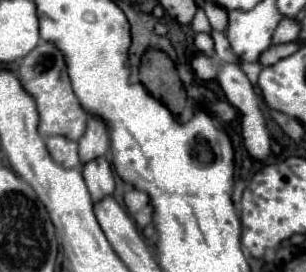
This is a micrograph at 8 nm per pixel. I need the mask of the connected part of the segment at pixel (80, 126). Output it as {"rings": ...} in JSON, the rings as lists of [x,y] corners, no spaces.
{"rings":[[[41,41],[19,65],[17,69],[17,77],[23,85],[23,89],[27,89],[27,93],[31,93],[31,97],[35,99],[35,107],[39,113],[39,133],[43,137],[49,135],[63,135],[71,141],[77,141],[87,127],[87,113],[83,111],[83,107],[79,105],[73,89],[71,89],[71,81],[65,69],[65,61],[63,61],[63,53],[47,41]]]}

